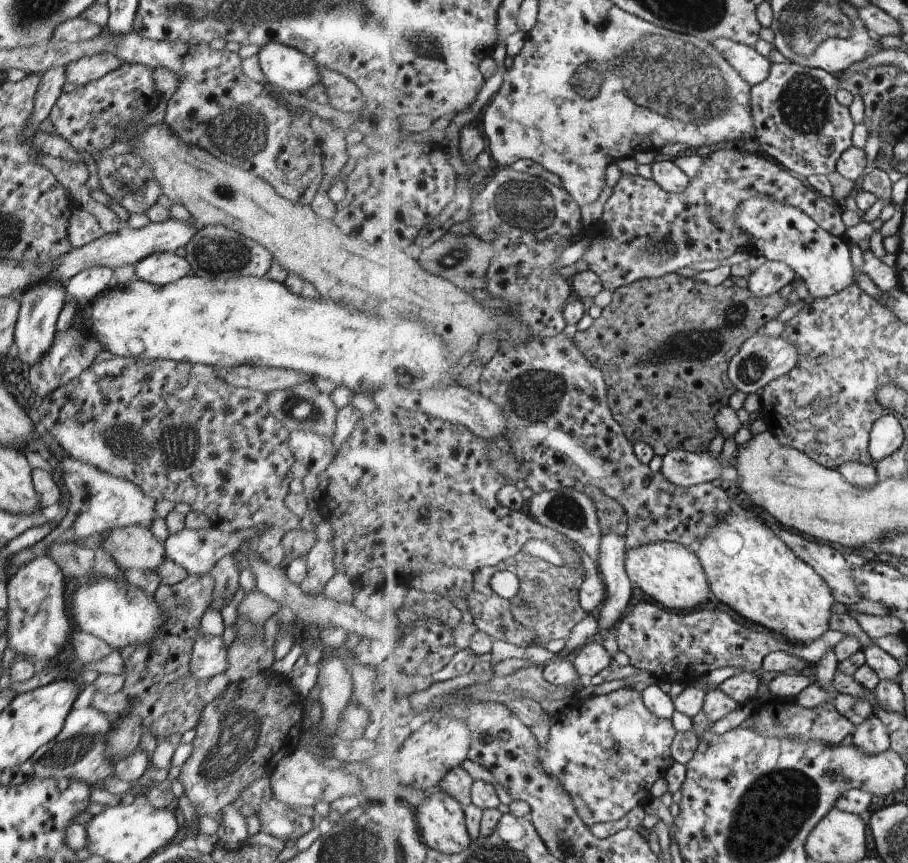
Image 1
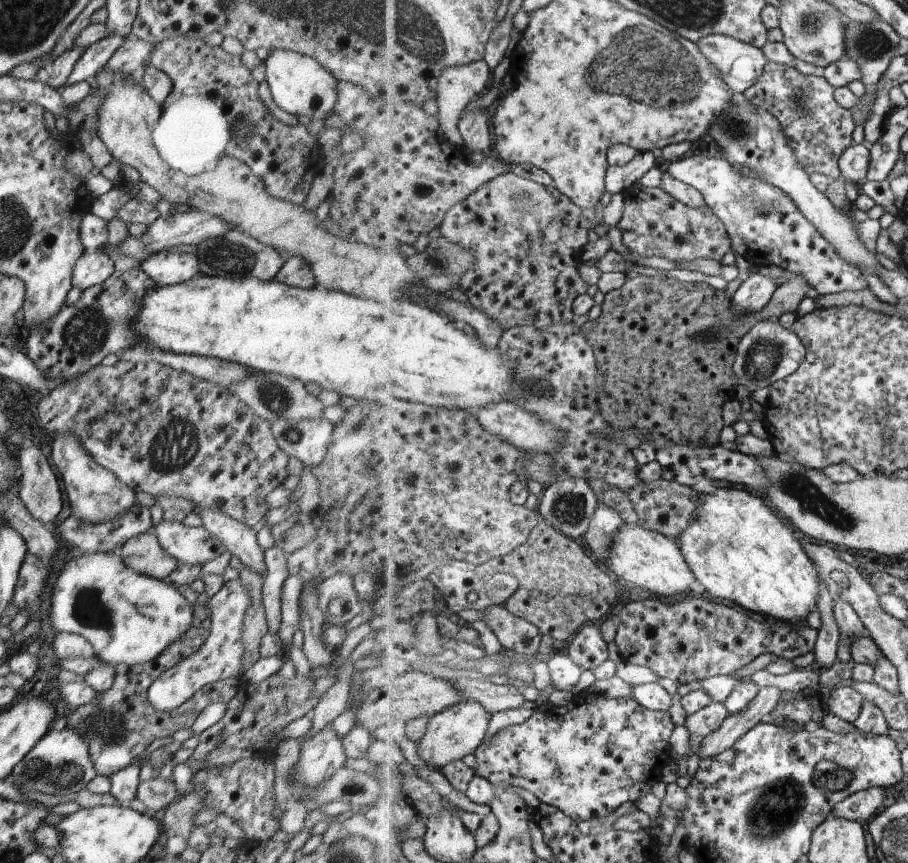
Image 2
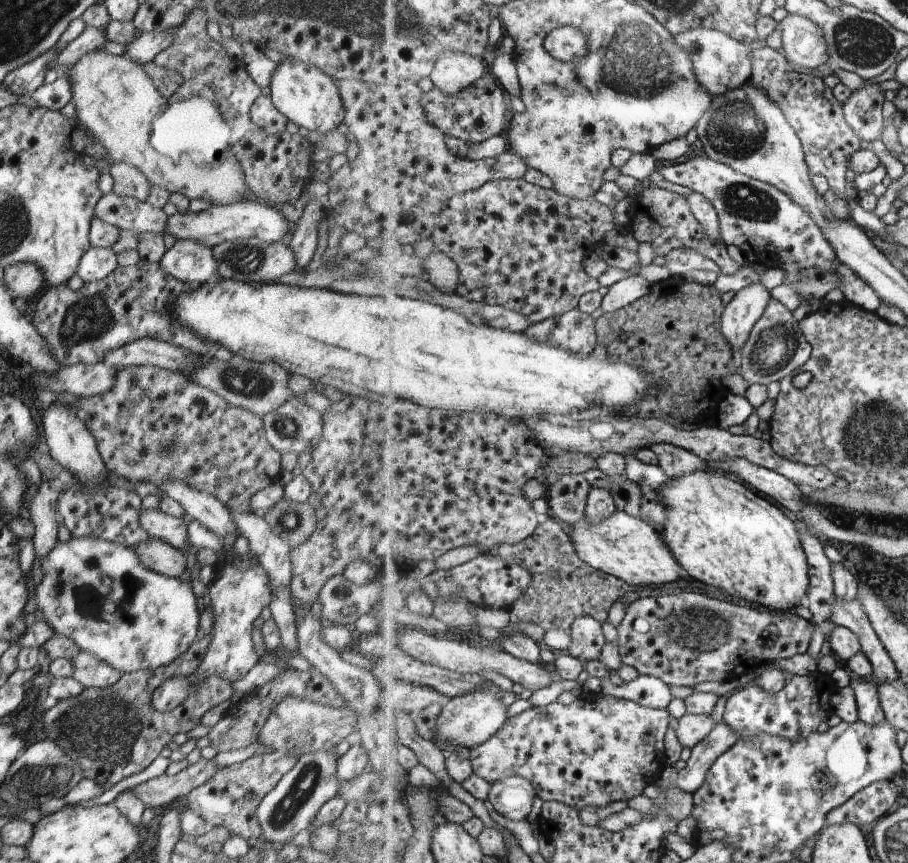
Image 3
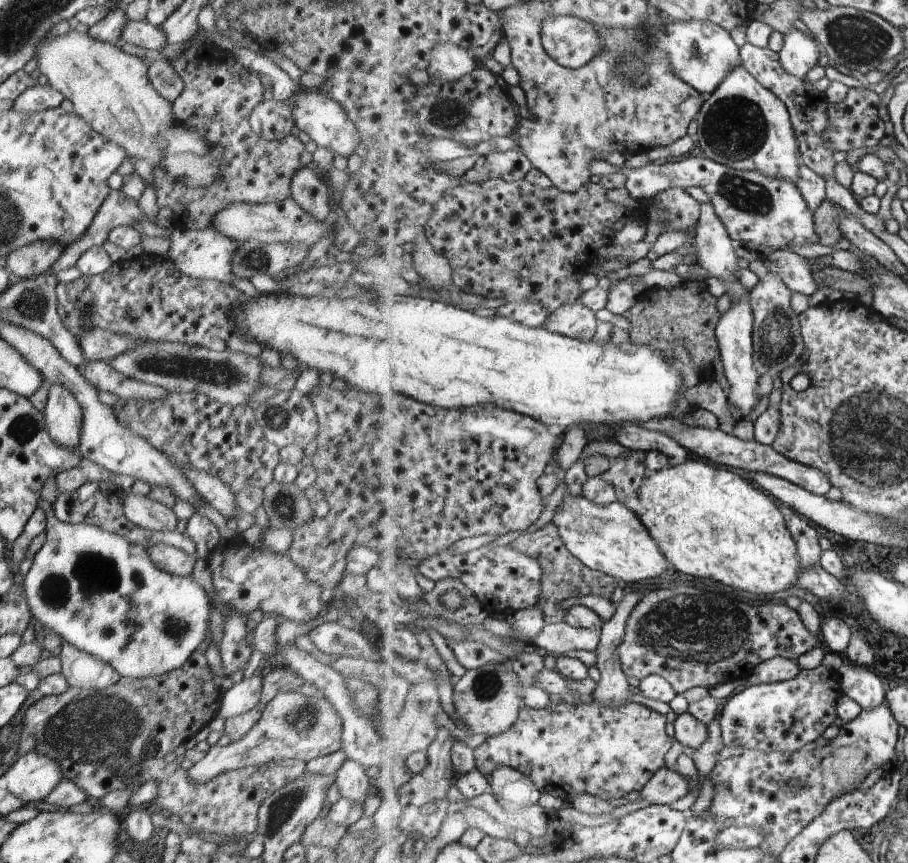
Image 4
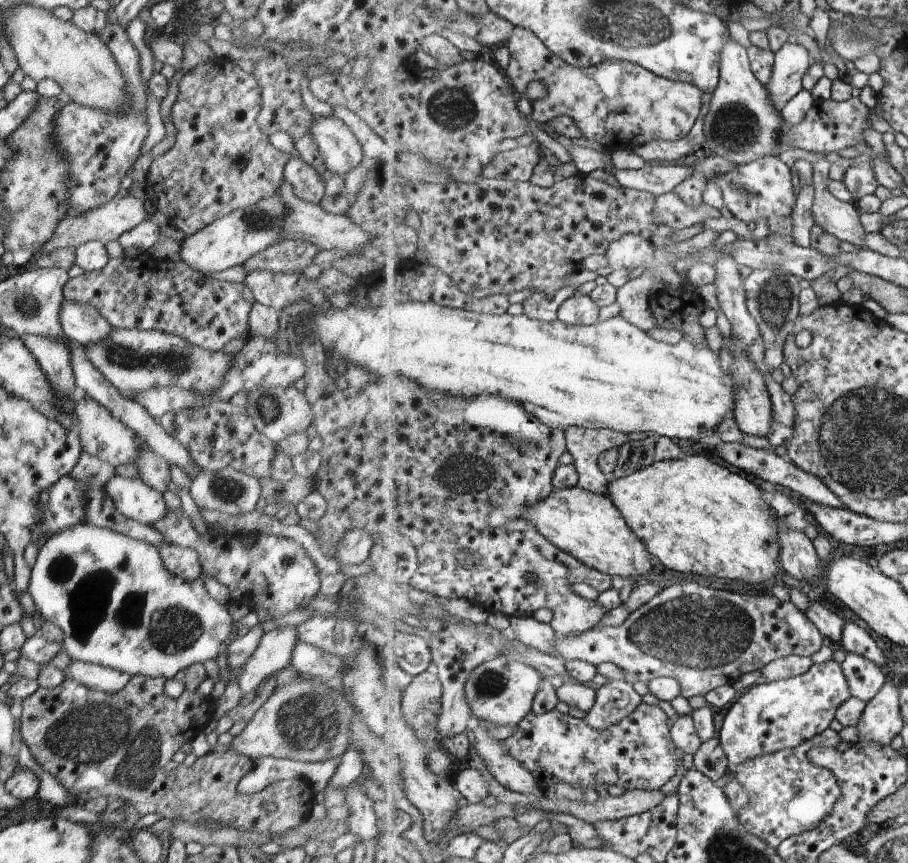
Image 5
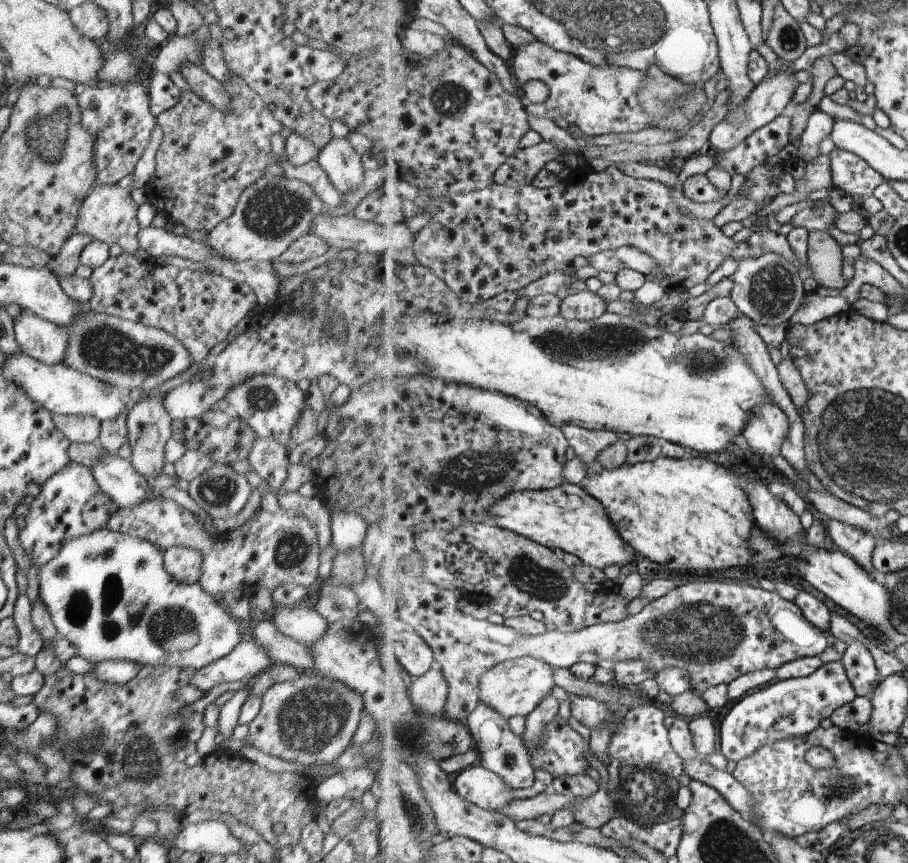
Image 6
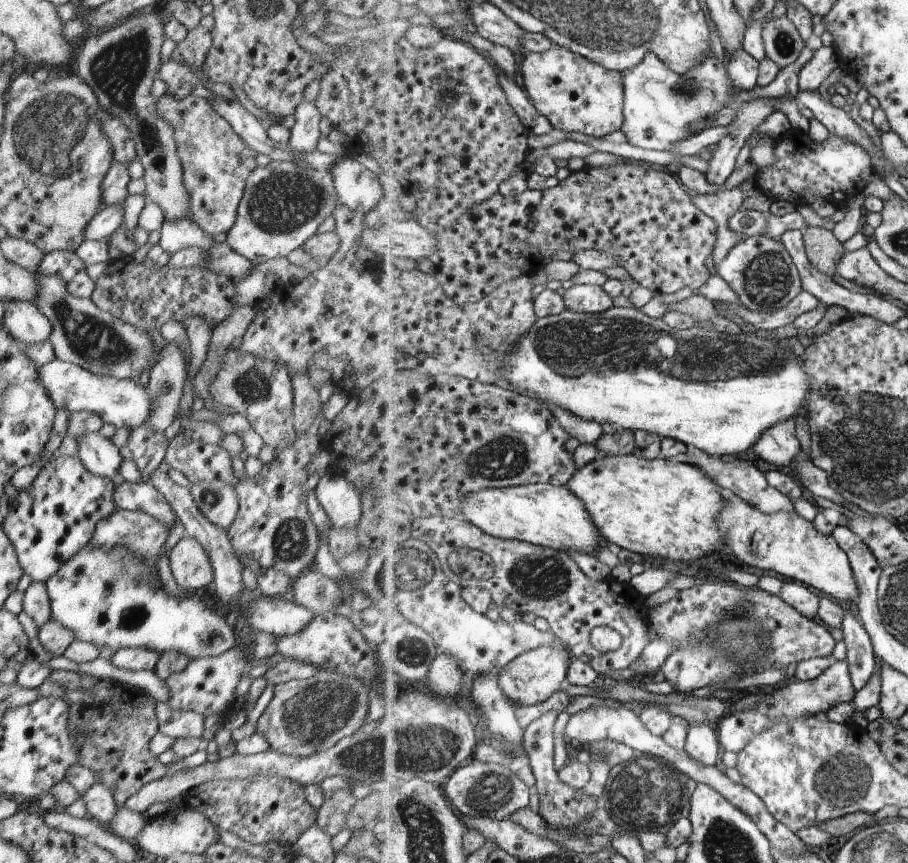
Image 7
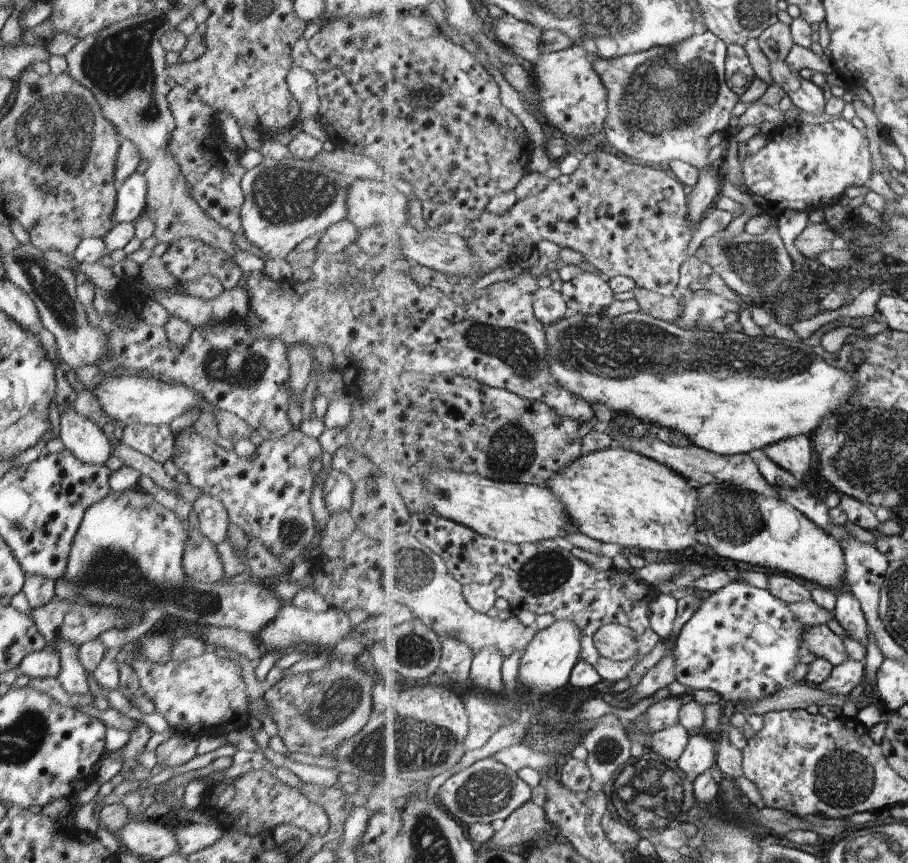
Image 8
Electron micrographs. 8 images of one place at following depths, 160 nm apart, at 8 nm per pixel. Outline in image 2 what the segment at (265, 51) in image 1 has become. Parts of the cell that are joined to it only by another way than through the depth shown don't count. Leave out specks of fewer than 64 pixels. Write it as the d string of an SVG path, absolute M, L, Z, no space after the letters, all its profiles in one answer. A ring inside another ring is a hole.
M273 49L262 63L264 80L268 84L273 104L281 110L294 114L302 120L324 120L333 113L337 80L313 57L293 51Z

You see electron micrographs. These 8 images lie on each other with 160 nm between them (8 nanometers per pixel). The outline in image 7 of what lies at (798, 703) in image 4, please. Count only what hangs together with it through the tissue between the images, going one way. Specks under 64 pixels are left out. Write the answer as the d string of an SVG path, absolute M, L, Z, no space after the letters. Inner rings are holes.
M836 660L817 678L793 682L785 687L772 689L763 696L762 700L759 700L756 707L727 715L719 720L716 731L723 749L740 753L758 734L765 729L770 729L778 721L805 719L819 714L819 712L827 714L833 707L855 700L856 691L848 662Z

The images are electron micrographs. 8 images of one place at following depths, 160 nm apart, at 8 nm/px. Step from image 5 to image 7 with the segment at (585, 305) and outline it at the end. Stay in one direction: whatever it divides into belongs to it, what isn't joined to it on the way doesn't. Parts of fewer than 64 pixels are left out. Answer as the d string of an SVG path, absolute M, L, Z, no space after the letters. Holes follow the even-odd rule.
M567 285L563 297L567 310L574 313L601 314L613 307L612 296L602 286Z

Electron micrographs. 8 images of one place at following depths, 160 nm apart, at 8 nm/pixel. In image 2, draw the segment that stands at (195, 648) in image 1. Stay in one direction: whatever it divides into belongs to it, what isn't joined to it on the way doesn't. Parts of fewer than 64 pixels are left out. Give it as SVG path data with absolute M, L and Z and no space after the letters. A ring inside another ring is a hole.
M238 579L225 581L223 586L208 600L210 627L204 643L197 651L179 664L162 672L146 690L149 704L158 711L169 711L183 704L198 688L226 679L238 678L242 670L241 623L248 607L248 596Z

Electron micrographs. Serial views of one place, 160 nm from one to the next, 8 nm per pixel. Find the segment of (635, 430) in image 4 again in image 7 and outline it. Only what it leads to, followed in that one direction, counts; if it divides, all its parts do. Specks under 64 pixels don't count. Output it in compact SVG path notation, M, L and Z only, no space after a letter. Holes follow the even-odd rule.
M550 404L549 408L552 408L553 414L570 436L579 440L581 444L595 445L604 435L601 423L582 419L557 405Z

